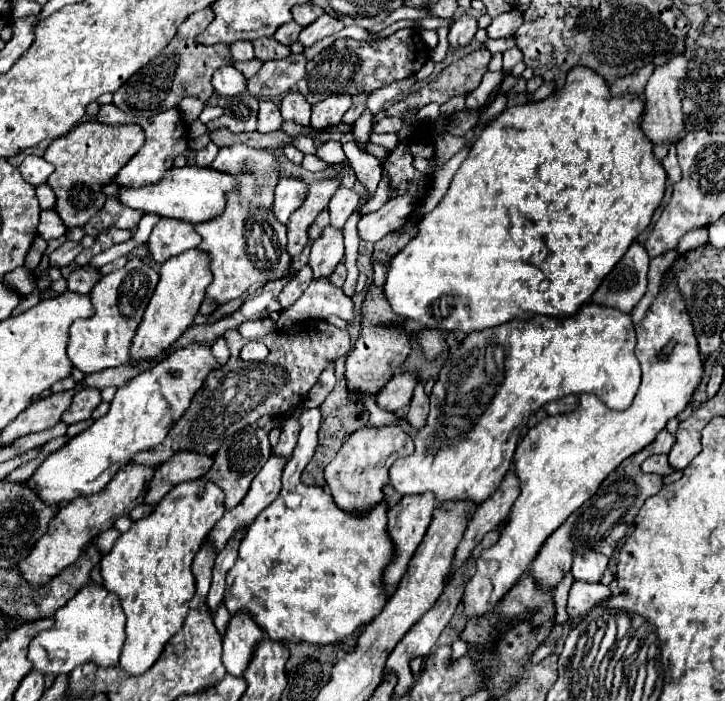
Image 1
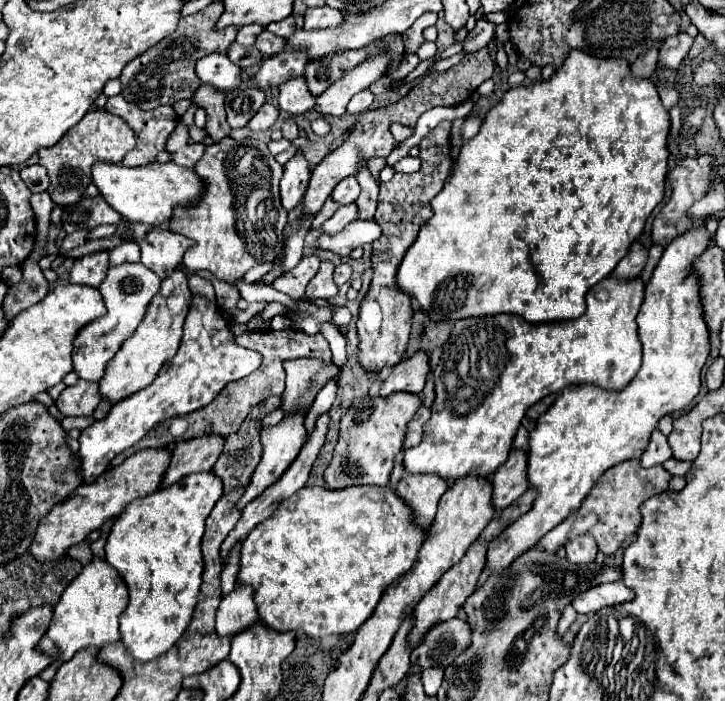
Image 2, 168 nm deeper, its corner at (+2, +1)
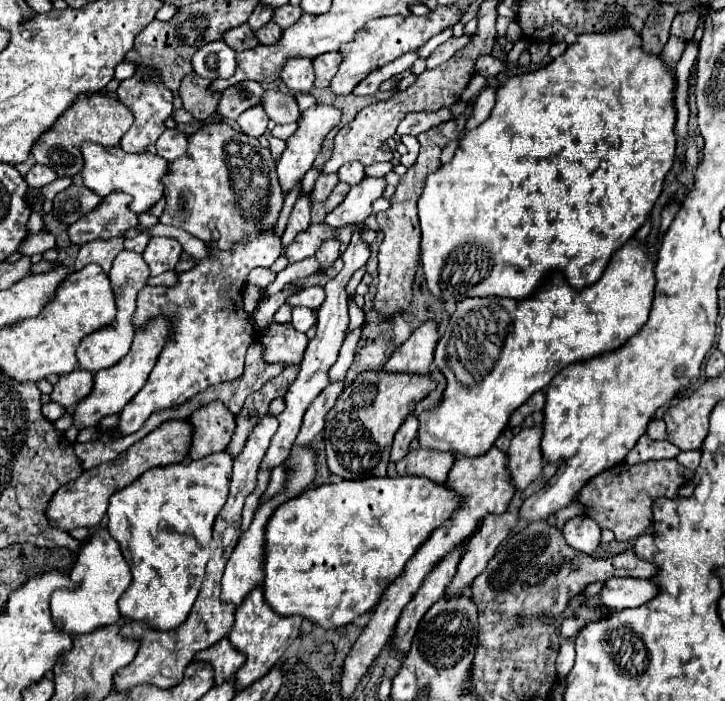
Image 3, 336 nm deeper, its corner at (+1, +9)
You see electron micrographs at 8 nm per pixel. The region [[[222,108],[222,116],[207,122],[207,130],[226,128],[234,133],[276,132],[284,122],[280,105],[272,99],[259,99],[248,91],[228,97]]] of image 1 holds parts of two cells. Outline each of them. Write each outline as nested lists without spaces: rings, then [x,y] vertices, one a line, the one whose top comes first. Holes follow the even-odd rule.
[[[248,91],[228,98],[222,108],[222,116],[205,124],[209,133],[223,127],[234,133],[257,131],[260,99]]]
[[[260,99],[260,108],[257,117],[257,130],[262,133],[276,132],[284,122],[280,112],[280,105],[272,99]]]

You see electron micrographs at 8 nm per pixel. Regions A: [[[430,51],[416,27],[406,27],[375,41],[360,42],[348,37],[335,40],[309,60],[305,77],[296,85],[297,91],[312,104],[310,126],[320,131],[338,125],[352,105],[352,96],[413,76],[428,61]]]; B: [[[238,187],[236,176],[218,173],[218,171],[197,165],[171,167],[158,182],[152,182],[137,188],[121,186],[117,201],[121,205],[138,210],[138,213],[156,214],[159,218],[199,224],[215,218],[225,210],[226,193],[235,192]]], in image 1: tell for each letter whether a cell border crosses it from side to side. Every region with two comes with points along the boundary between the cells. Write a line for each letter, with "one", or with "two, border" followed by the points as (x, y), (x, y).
A: two, border (352, 95), (348, 92), (332, 93), (321, 101), (316, 101), (312, 104)
B: one

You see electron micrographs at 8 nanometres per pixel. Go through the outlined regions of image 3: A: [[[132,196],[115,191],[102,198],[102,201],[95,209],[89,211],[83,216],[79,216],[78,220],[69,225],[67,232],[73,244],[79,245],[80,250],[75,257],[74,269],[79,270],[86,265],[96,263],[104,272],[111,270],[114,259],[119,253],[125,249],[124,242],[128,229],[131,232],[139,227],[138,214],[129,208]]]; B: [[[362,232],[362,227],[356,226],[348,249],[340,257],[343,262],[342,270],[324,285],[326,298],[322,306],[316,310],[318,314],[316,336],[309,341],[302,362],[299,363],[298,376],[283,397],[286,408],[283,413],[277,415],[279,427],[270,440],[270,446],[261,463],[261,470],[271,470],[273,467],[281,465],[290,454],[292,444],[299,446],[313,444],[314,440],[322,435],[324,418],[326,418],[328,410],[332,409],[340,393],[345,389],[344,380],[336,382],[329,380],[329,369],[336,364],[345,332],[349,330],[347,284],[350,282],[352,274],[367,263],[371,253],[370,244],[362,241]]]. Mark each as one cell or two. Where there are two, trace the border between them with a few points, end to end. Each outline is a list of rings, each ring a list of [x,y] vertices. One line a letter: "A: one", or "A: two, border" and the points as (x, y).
A: two, border (125, 235), (115, 236), (110, 239), (96, 239), (80, 246)
B: two, border (331, 382), (309, 403), (302, 417), (302, 423), (294, 440), (295, 443)

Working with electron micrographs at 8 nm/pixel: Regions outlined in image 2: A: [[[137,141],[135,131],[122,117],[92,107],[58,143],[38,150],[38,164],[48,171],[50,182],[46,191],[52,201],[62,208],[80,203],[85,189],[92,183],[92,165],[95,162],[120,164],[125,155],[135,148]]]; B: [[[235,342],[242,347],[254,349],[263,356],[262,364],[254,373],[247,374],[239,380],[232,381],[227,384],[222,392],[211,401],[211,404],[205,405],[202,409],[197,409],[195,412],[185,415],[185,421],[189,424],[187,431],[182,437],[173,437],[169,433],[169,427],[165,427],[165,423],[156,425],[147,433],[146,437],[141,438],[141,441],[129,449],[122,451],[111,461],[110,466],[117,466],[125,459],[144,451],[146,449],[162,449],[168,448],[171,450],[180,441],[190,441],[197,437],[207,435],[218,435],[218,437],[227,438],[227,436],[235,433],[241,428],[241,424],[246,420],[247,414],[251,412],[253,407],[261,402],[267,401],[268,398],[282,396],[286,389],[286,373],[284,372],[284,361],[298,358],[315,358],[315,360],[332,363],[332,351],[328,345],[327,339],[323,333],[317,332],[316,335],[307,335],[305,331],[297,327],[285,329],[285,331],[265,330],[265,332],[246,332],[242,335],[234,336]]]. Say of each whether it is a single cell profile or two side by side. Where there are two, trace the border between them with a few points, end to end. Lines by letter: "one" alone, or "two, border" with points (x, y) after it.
A: one
B: one

